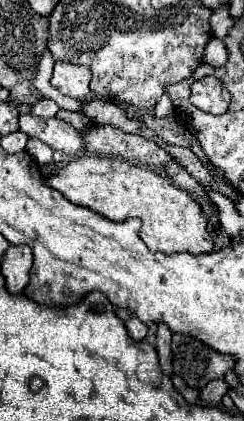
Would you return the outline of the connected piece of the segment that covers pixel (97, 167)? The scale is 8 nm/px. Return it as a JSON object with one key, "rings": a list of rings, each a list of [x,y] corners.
{"rings":[[[82,155],[74,161],[70,161],[66,167],[58,169],[52,177],[46,179],[50,187],[60,191],[68,201],[88,207],[112,221],[128,221],[132,217],[142,219],[142,229],[140,229],[140,239],[146,243],[150,251],[162,251],[162,253],[210,253],[212,251],[212,239],[206,231],[208,221],[202,215],[202,207],[180,187],[172,183],[170,177],[164,173],[158,173],[156,169],[142,167],[142,165],[132,165],[126,163],[124,159],[114,159],[112,155]]]}

